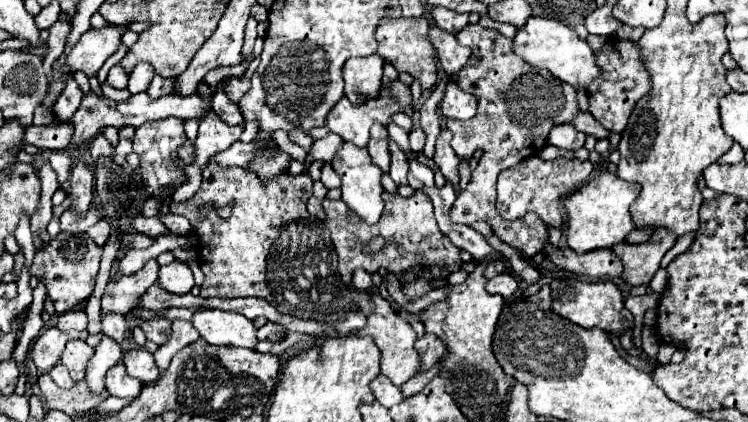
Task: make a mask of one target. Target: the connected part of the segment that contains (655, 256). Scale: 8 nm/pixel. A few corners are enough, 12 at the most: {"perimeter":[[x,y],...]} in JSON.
{"perimeter":[[668,230],[644,244],[616,244],[622,280],[650,284],[662,256],[676,244]]}

